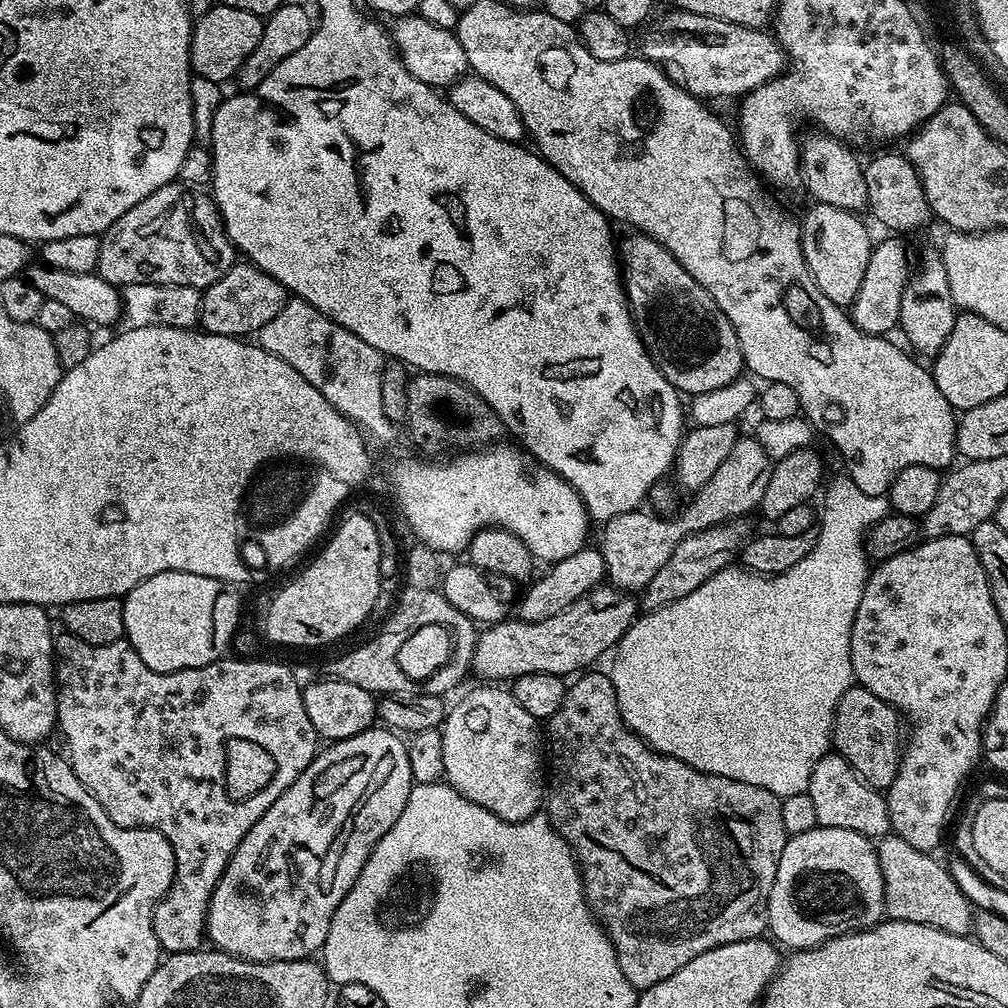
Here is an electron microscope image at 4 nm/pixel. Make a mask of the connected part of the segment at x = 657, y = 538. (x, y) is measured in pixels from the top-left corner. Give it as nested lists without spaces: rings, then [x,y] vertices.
[[[740,438],[730,454],[727,455],[726,460],[722,462],[722,466],[714,471],[705,485],[691,493],[692,501],[677,516],[672,514],[668,516],[669,520],[663,520],[665,518],[663,515],[653,514],[654,516],[651,516],[650,513],[644,512],[645,510],[637,510],[618,514],[618,518],[603,521],[604,533],[600,536],[598,547],[600,557],[604,559],[607,583],[613,588],[621,588],[623,592],[643,593],[644,589],[648,587],[650,578],[654,578],[654,574],[658,574],[658,570],[662,570],[662,566],[666,566],[670,554],[674,554],[674,550],[678,550],[678,542],[682,542],[687,536],[695,532],[701,532],[719,524],[726,524],[730,520],[747,517],[749,515],[747,512],[755,513],[762,502],[762,494],[766,494],[766,485],[770,483],[773,463],[766,454],[766,450],[762,450],[762,446],[756,439]]]

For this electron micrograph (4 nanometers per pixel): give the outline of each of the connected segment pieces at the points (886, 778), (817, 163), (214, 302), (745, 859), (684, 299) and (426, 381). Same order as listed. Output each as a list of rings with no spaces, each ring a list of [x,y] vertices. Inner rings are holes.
[[[853,686],[842,694],[832,723],[832,748],[868,785],[877,790],[887,790],[894,782],[902,755],[902,717],[882,698],[870,694],[870,690]]]
[[[815,134],[803,141],[800,149],[802,182],[815,203],[838,206],[838,210],[859,213],[868,203],[866,194],[865,165],[855,156],[853,149],[845,141],[835,136]],[[852,151],[852,152],[851,152]],[[861,208],[861,209],[860,209]]]
[[[237,262],[222,278],[203,289],[199,323],[205,332],[244,338],[260,331],[262,326],[270,322],[282,310],[287,299],[287,289],[272,276],[250,263]]]
[[[585,671],[567,685],[562,706],[546,722],[546,756],[549,761],[552,759],[552,777],[550,774],[546,780],[546,815],[554,831],[572,847],[572,855],[580,865],[584,899],[588,901],[593,916],[600,921],[604,933],[610,938],[616,951],[618,966],[622,966],[622,974],[626,974],[626,982],[630,982],[637,990],[643,990],[662,982],[662,978],[670,978],[670,974],[675,974],[682,966],[686,966],[686,962],[698,958],[698,954],[706,954],[706,950],[765,935],[770,890],[774,890],[778,862],[782,858],[782,850],[789,834],[782,826],[781,797],[770,794],[770,790],[762,790],[762,786],[750,786],[750,782],[734,782],[734,778],[706,774],[702,770],[691,768],[678,758],[663,756],[661,752],[650,748],[643,738],[625,728],[624,719],[620,717],[618,710],[618,698],[611,675],[607,671],[596,671]]]
[[[643,234],[628,235],[632,236],[626,237],[624,241],[621,239],[618,244],[622,253],[624,292],[628,296],[628,307],[632,309],[636,329],[640,331],[640,340],[658,370],[675,386],[677,392],[689,397],[730,386],[730,382],[741,379],[745,371],[742,346],[738,346],[738,334],[734,334],[730,318],[718,310],[718,302],[714,302],[712,295],[698,286],[694,278],[690,278],[682,262],[678,262],[678,258],[674,258],[666,246]]]
[[[420,372],[413,375],[408,381],[408,418],[406,428],[412,435],[412,440],[421,448],[423,455],[436,458],[439,452],[455,450],[476,450],[481,446],[491,445],[505,435],[506,429],[500,422],[500,416],[490,407],[474,389],[469,388],[463,380],[455,380],[437,372]]]

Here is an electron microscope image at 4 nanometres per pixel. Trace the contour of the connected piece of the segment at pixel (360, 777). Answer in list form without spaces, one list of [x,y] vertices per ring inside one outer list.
[[[373,726],[365,732],[354,734],[353,737],[329,743],[327,747],[325,752],[324,749],[317,751],[310,766],[306,766],[306,770],[302,770],[302,774],[298,774],[298,778],[286,789],[282,798],[278,798],[278,802],[274,802],[274,806],[270,806],[270,810],[266,810],[266,814],[262,814],[262,818],[258,818],[258,822],[254,822],[254,826],[250,826],[246,838],[242,838],[242,842],[234,850],[212,895],[212,900],[208,904],[206,936],[207,939],[212,939],[211,947],[213,949],[229,952],[232,956],[250,962],[306,960],[315,957],[326,942],[326,934],[330,930],[334,910],[338,910],[342,898],[346,898],[346,894],[354,886],[358,874],[362,874],[362,866],[366,866],[366,862],[370,858],[374,846],[382,838],[382,834],[386,834],[386,830],[390,830],[390,826],[394,826],[394,822],[398,822],[402,810],[406,810],[406,802],[410,798],[410,790],[414,781],[410,774],[408,745],[395,731],[384,726]]]

